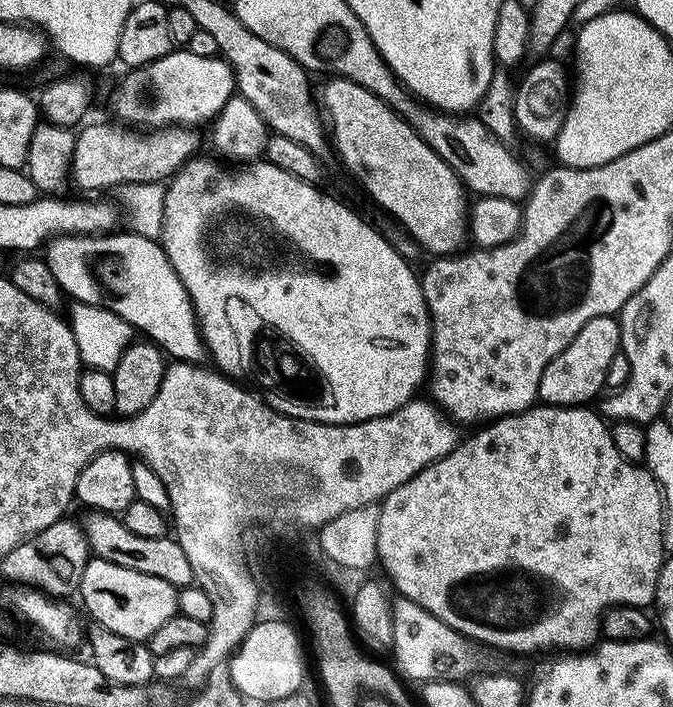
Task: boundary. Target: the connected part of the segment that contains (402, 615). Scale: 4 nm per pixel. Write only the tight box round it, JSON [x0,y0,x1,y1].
[390,598,489,682]

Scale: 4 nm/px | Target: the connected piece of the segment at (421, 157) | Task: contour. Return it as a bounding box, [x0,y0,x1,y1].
[318,78,470,258]

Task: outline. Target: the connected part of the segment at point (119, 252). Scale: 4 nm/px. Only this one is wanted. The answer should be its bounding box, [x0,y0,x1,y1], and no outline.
[46,230,205,362]

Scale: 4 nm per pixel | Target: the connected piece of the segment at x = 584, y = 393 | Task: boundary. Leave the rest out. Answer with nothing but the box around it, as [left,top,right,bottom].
[539,316,621,408]

